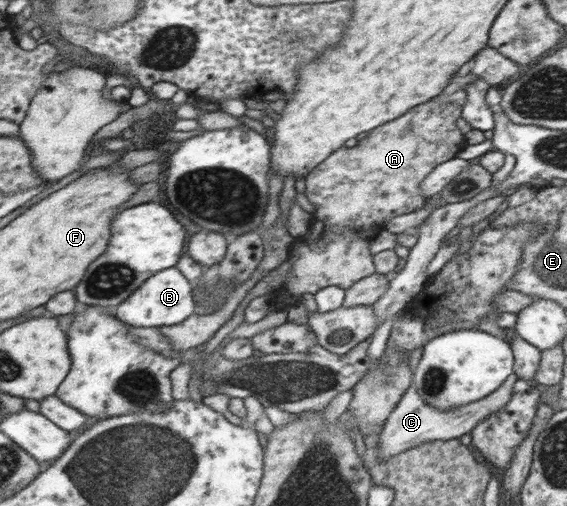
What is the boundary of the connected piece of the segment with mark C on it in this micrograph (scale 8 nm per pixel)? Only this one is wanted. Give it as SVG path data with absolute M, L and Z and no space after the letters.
M512 372L512 374L509 375L495 391L489 393L488 396L462 405L461 407L455 407L449 411L441 411L436 407L431 407L431 405L424 403L421 397L418 396L413 384L411 384L403 392L397 405L395 405L385 420L385 423L382 425L379 433L379 453L377 453L379 460L385 460L392 455L398 455L418 443L433 440L445 441L448 439L458 439L462 434L465 435L465 433L469 433L482 419L499 411L509 401L509 398L513 394L512 387L515 380L517 380L516 372Z

